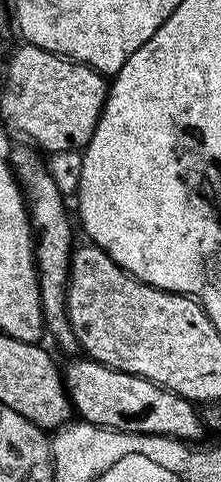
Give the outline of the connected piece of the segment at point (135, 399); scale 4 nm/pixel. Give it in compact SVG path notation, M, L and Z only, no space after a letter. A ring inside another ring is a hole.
M89 357L81 358L72 360L64 367L66 396L70 399L73 414L81 422L91 423L97 427L109 427L112 431L130 431L134 435L166 435L179 441L198 441L201 437L202 431L204 432L204 419L199 408L189 399L180 397L144 377L117 371Z

